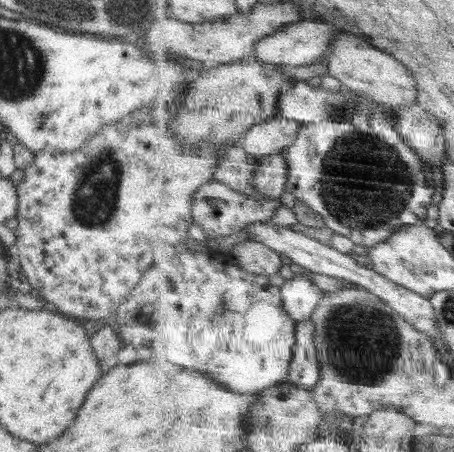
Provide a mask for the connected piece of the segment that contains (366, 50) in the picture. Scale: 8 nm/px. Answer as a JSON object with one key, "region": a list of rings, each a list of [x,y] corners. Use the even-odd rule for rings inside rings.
{"region":[[[353,33],[338,37],[320,61],[327,65],[331,76],[338,78],[343,87],[352,92],[366,94],[380,103],[393,106],[412,106],[419,100],[420,90],[412,72],[394,56]]]}

